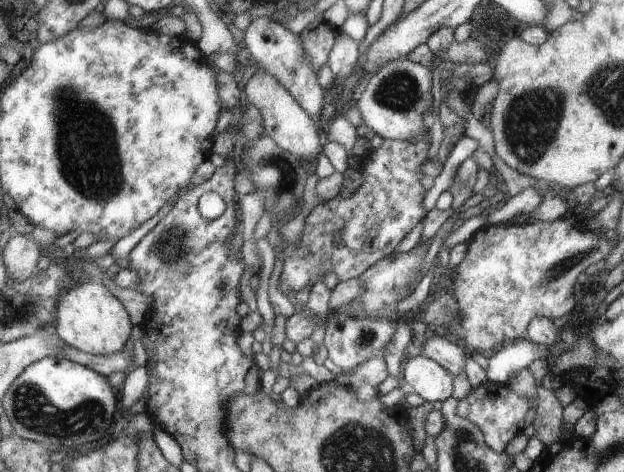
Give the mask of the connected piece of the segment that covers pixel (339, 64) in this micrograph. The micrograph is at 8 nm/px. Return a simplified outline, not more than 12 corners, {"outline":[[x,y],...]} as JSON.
{"outline":[[338,33],[327,64],[344,82],[355,70],[360,44]]}

